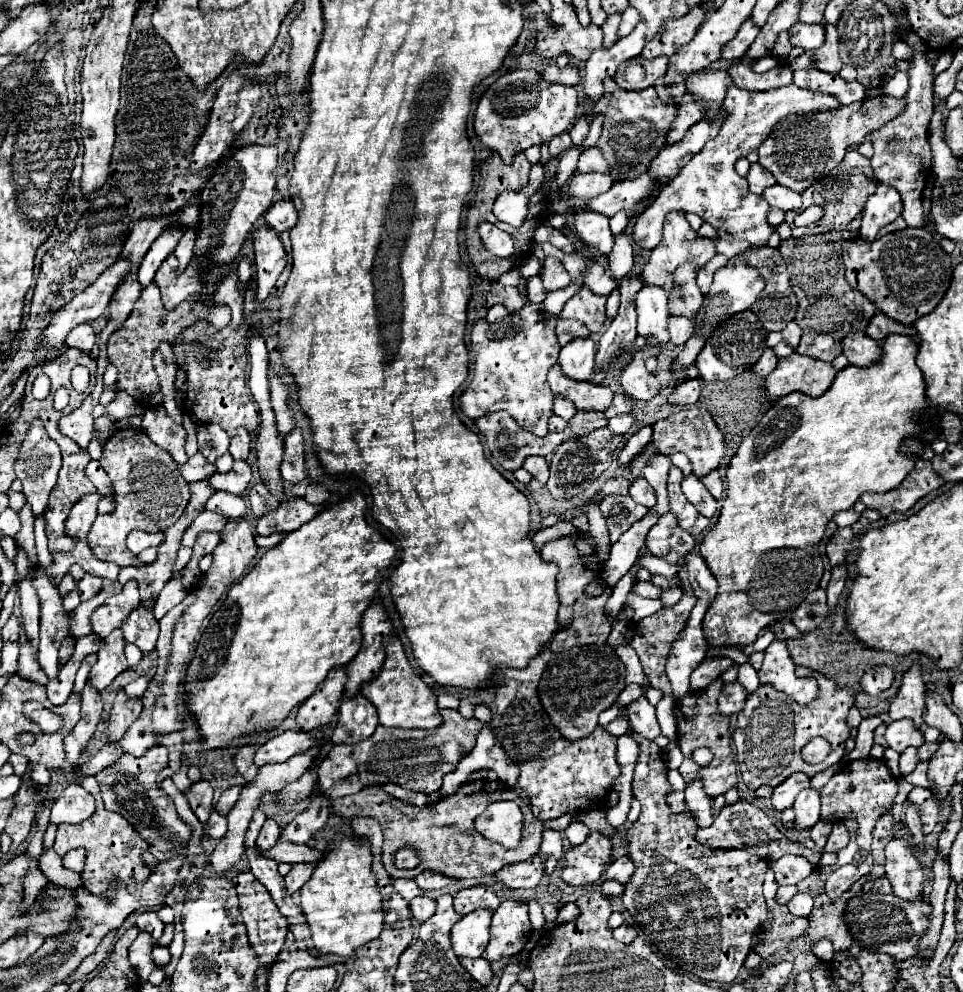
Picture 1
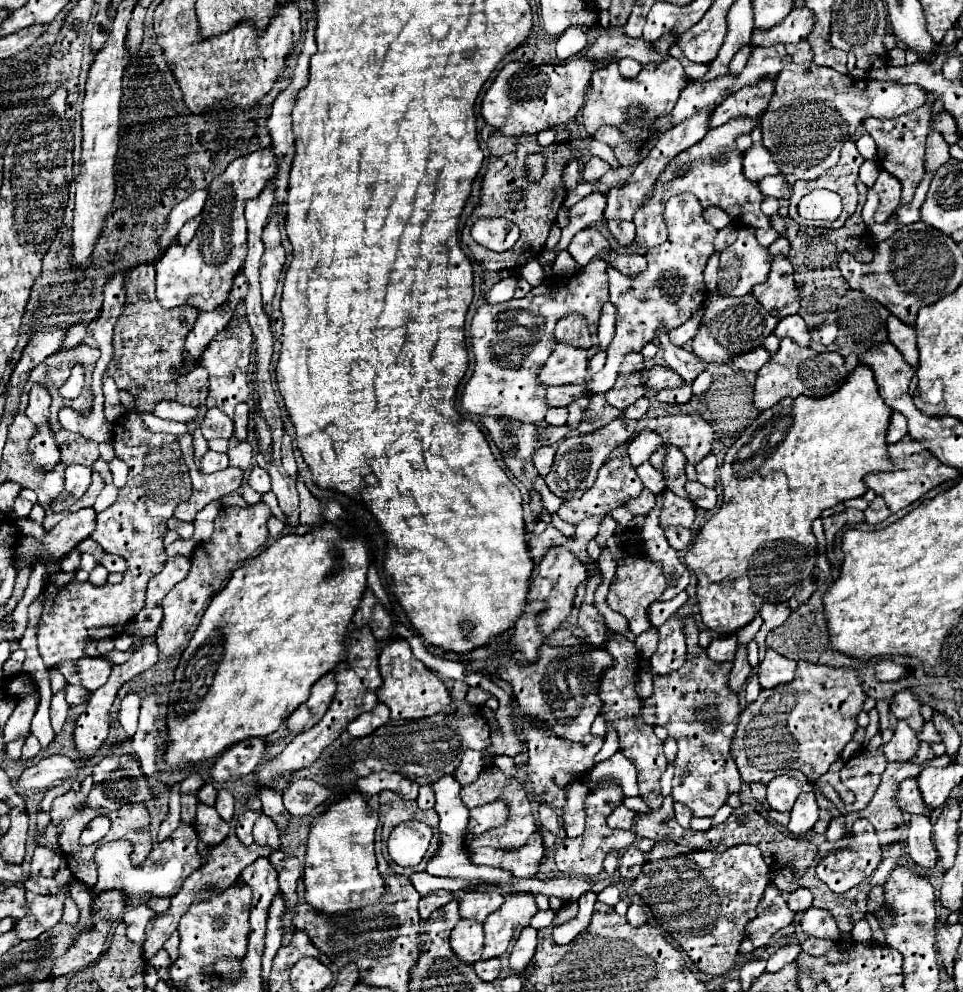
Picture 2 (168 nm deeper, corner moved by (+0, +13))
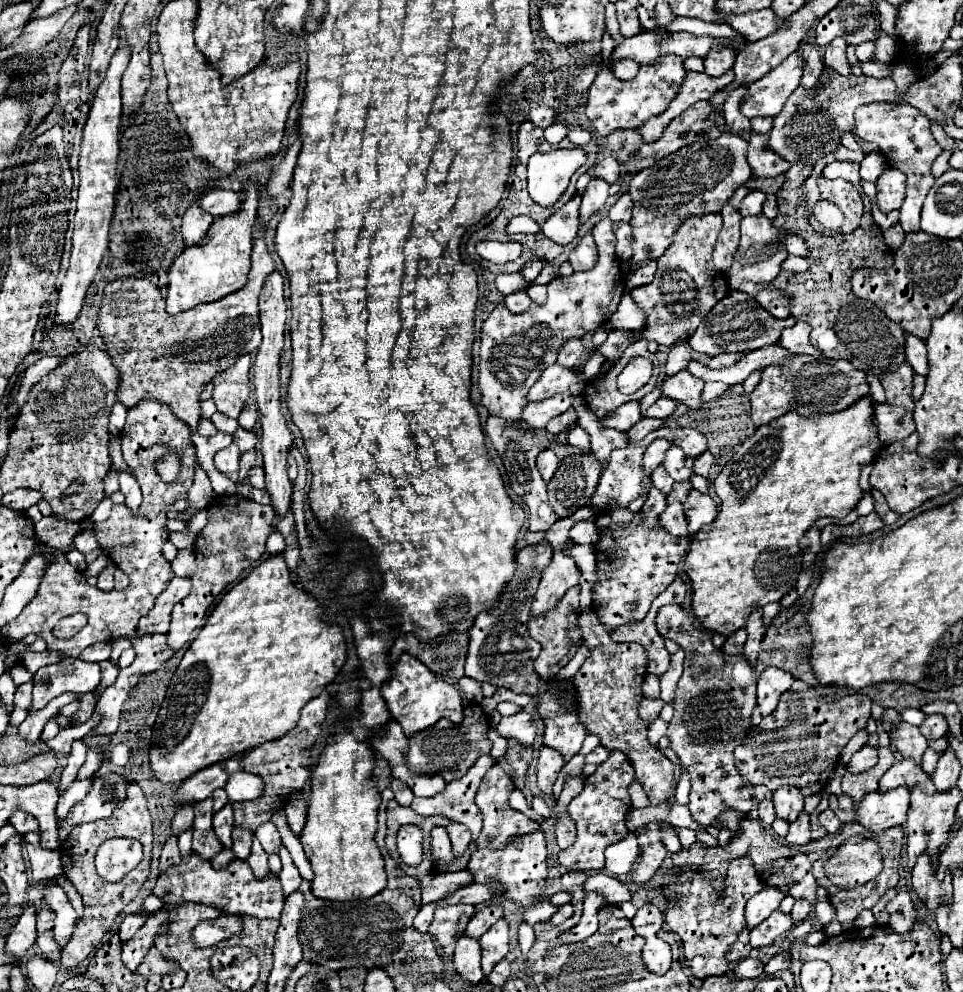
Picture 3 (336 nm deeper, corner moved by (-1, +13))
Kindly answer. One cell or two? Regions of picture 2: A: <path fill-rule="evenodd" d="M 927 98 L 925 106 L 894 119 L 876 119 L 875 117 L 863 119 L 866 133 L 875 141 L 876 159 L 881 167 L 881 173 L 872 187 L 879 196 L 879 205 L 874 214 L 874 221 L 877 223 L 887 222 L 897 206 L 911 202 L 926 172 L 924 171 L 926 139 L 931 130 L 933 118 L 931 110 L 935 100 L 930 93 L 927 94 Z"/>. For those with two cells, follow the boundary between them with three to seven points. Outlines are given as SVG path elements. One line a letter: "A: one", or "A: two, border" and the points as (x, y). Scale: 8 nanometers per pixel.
A: two, border (881, 170), (884, 169), (890, 172), (900, 183), (900, 203)

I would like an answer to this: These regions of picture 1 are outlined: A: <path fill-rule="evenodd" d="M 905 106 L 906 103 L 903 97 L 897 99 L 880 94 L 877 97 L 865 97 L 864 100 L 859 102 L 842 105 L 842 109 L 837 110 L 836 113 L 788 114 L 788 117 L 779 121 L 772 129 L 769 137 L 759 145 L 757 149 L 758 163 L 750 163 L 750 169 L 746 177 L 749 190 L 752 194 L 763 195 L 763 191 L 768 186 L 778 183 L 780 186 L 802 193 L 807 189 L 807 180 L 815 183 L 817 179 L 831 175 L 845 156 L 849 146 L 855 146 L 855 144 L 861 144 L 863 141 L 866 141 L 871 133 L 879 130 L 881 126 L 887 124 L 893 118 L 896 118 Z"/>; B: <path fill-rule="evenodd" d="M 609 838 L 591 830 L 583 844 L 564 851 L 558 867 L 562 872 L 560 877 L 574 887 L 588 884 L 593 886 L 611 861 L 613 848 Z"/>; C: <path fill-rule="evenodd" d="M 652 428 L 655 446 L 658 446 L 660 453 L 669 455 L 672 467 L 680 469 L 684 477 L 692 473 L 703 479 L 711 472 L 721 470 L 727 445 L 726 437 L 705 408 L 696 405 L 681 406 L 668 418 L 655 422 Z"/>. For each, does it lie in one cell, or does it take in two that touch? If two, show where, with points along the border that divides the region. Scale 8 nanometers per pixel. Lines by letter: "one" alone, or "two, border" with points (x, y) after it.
A: two, border (757, 163), (760, 163), (776, 182)
B: one
C: two, border (669, 455), (682, 452), (690, 462), (692, 472)

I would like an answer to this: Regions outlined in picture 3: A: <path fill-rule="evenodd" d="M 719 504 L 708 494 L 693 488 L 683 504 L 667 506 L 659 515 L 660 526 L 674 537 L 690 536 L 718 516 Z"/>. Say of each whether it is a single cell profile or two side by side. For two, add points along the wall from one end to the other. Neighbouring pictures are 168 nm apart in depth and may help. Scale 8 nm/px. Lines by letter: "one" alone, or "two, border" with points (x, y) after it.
A: two, border (683, 504), (683, 513), (690, 534)

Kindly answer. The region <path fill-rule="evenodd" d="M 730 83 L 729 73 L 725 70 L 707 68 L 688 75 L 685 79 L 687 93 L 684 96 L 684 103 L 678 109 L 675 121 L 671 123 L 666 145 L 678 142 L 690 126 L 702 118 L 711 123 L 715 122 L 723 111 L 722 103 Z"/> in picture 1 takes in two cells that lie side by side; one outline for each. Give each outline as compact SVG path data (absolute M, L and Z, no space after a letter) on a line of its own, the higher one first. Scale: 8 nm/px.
M712 68L688 75L685 79L687 93L694 99L694 105L702 109L703 118L711 123L715 122L723 111L722 103L730 83L727 71Z
M685 93L684 103L678 109L678 116L675 117L675 121L671 123L671 131L668 135L668 141L666 145L674 142L678 142L683 138L683 135L687 133L687 130L693 123L701 121L703 118L702 109L694 105L694 99L690 97L689 93Z

